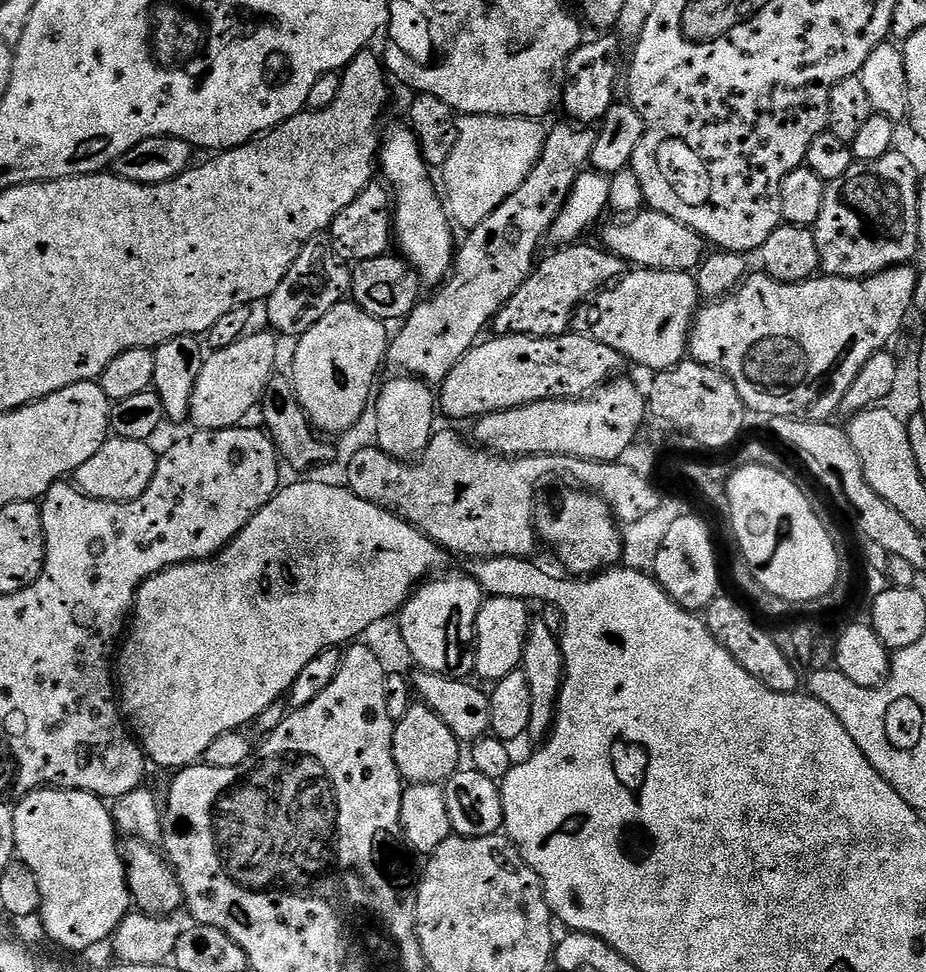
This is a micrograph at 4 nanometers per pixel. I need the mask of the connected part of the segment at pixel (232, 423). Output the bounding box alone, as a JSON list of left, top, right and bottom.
[188,331,277,432]

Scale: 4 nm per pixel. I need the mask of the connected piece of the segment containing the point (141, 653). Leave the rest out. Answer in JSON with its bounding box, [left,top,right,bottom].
[118,478,446,770]

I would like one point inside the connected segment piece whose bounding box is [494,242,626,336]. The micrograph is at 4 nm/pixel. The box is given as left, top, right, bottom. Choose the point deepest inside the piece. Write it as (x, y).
(544, 305)

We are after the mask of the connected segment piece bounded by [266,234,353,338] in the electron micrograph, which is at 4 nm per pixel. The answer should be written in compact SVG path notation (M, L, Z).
M324 234L315 236L310 242L306 242L298 258L294 258L294 266L290 266L286 278L278 282L278 290L268 296L267 327L281 337L298 338L303 332L310 330L310 326L314 326L318 318L330 314L332 307L345 299L352 286L352 274L353 269L332 249L331 239Z

